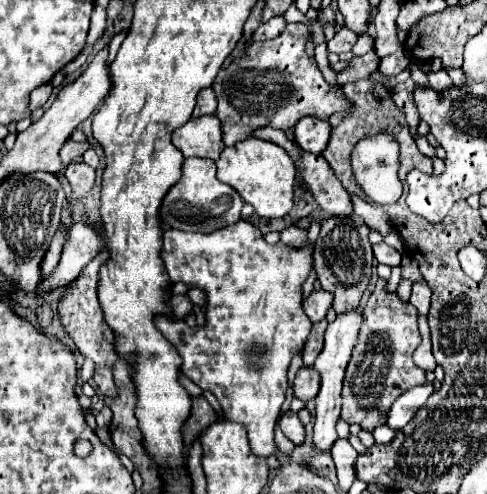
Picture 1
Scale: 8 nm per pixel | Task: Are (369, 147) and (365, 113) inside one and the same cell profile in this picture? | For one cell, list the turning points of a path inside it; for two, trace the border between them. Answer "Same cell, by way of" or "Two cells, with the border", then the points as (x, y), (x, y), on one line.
Two cells, with the border (361, 186), (355, 181), (351, 163), (352, 152), (360, 140), (377, 133), (392, 135), (393, 139), (398, 143), (398, 175)

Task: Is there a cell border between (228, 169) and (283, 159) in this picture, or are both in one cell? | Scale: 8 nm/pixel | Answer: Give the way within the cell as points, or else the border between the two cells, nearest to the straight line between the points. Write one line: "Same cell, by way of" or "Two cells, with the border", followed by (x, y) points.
Same cell, by way of (255, 168)

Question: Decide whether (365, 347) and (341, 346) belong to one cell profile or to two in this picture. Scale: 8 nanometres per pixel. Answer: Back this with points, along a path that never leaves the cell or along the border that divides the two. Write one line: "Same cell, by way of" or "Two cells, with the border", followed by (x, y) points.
Two cells, with the border (341, 418), (341, 393), (343, 388), (345, 371), (348, 362), (351, 360), (352, 357), (352, 350), (354, 349), (354, 346), (357, 342), (363, 311)

